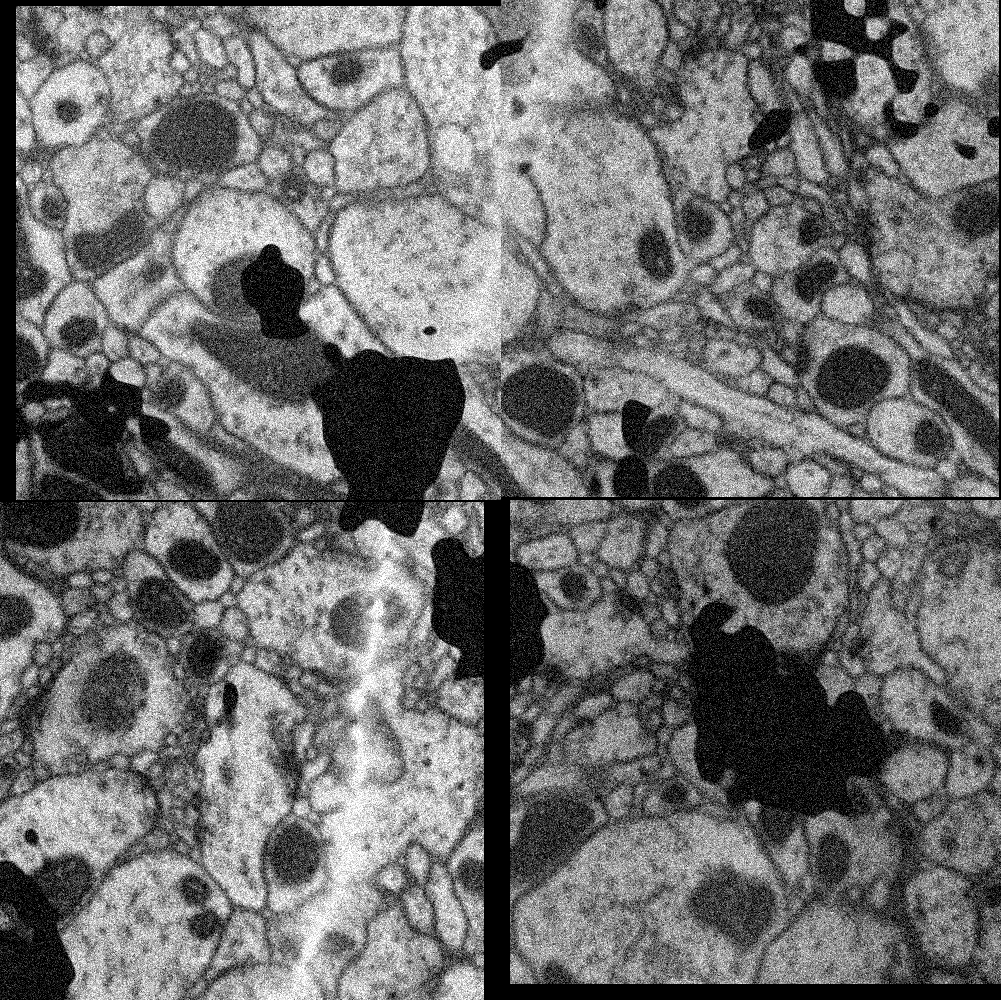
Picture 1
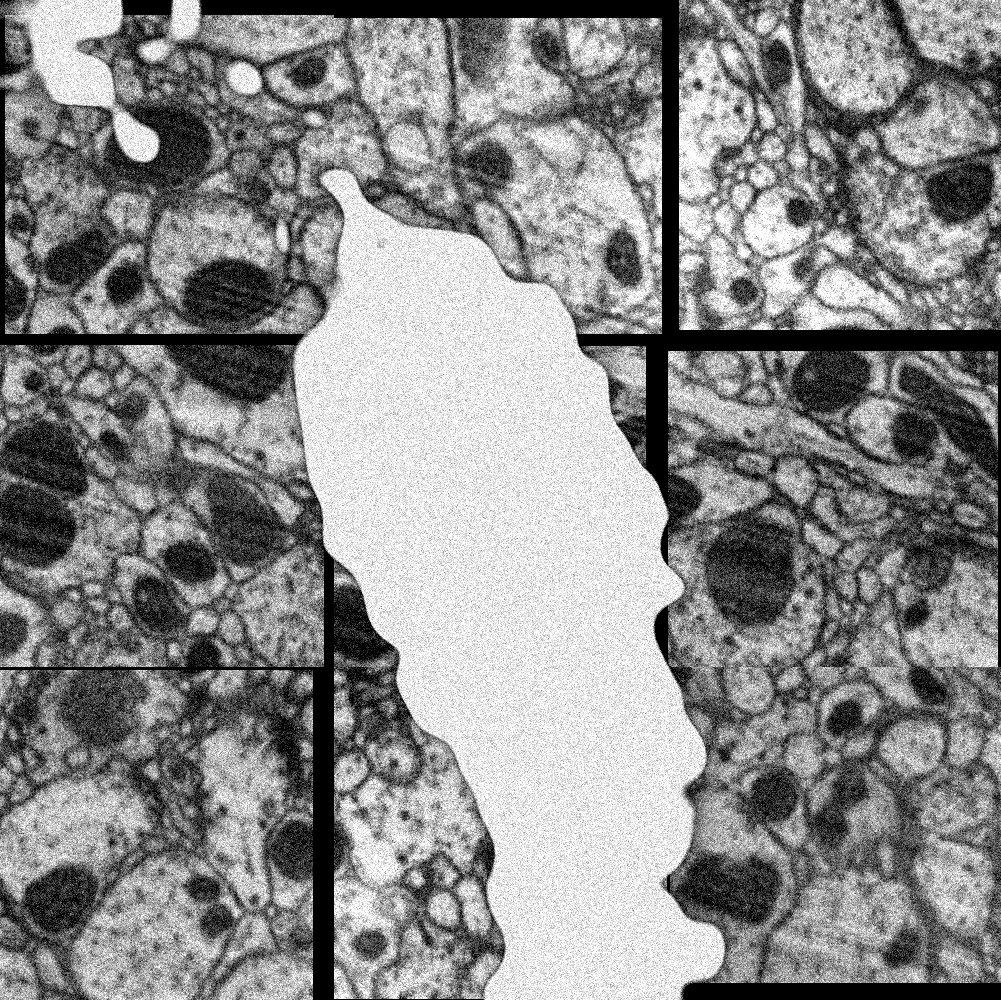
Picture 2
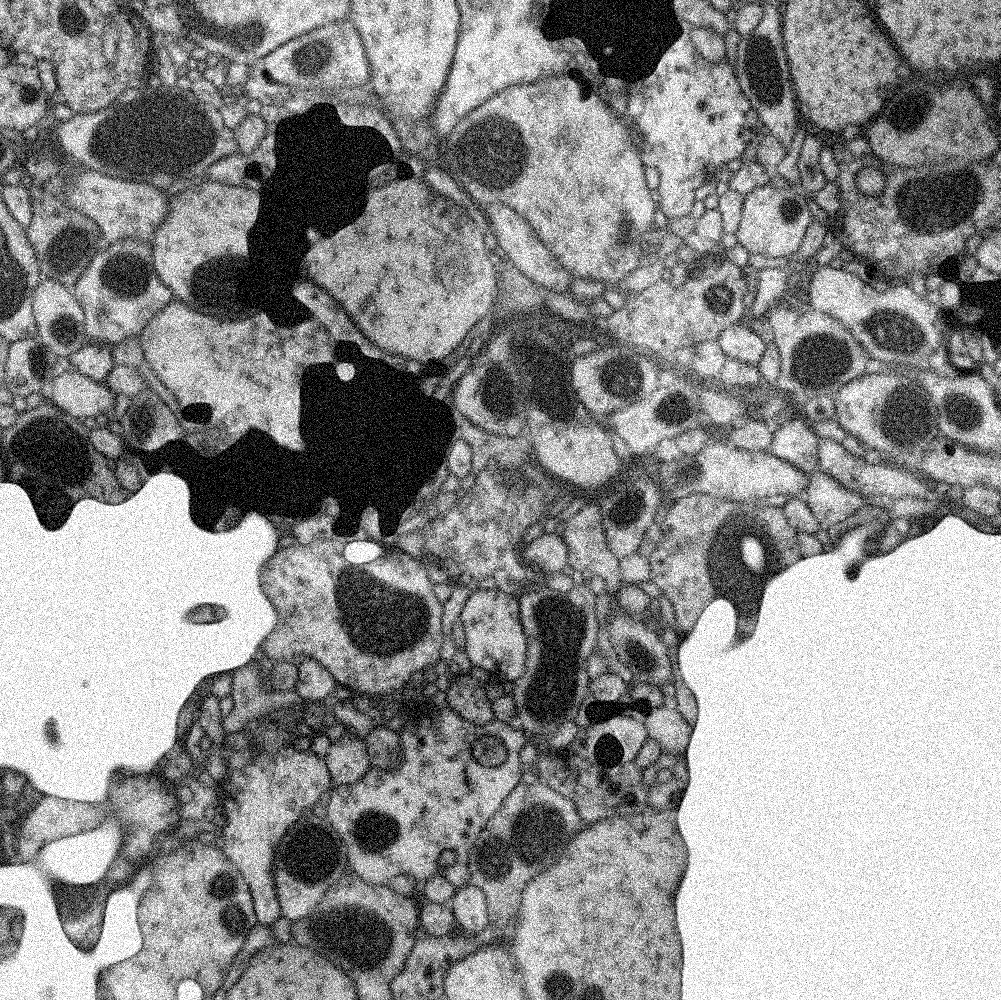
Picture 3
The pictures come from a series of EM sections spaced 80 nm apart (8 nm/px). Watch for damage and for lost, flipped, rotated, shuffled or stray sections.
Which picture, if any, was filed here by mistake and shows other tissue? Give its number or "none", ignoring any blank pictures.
none

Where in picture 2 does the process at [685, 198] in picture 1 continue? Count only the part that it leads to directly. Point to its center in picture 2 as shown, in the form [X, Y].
[697, 220]

